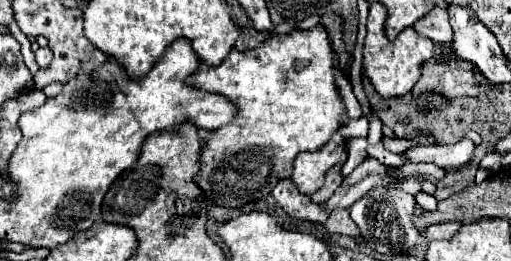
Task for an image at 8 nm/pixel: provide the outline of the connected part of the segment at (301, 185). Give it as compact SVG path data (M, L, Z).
M329 141L319 153L301 153L295 159L293 167L293 183L303 195L313 195L319 187L325 183L325 173L335 165L335 163L345 163L347 153L339 145L341 141Z

